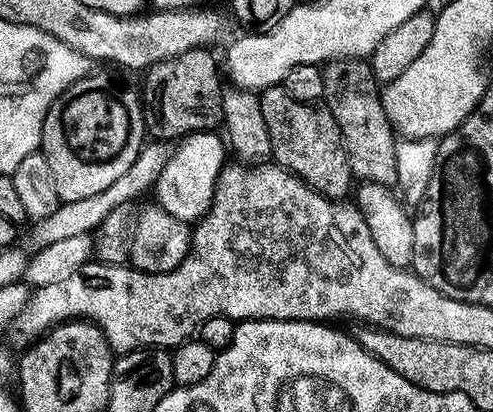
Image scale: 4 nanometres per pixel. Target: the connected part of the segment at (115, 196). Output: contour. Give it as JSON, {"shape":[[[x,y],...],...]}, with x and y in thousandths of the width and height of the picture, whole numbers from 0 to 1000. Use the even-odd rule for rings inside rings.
{"shape":[[[294,347],[284,362],[280,383],[272,383],[264,413],[256,413],[256,422],[247,422],[247,432],[239,432],[239,442],[215,451],[215,461],[207,461],[207,471],[191,471],[191,481],[158,481],[158,490],[126,490],[118,500],[118,510],[110,510],[110,519],[101,519],[101,529],[71,536],[63,546],[67,595],[73,602],[91,602],[101,597],[101,587],[126,587],[126,578],[154,578],[189,566],[239,500],[276,490],[276,483],[298,456],[302,464],[314,449],[320,422],[329,417],[329,403],[341,391],[343,376],[345,359],[339,347]]]}

